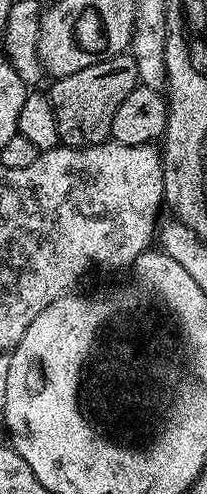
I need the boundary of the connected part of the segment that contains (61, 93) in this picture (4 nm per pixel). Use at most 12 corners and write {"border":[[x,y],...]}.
{"border":[[129,52],[48,89],[59,142],[101,145],[139,85]]}

